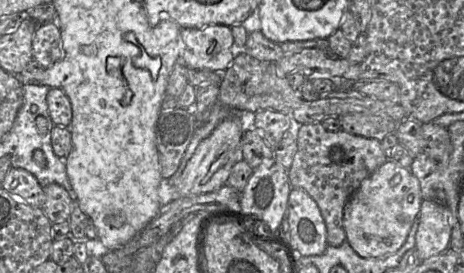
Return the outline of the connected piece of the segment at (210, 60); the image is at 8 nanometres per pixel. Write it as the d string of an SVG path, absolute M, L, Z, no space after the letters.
M213 24L204 28L183 28L181 40L181 60L190 69L223 73L234 59L230 26Z

